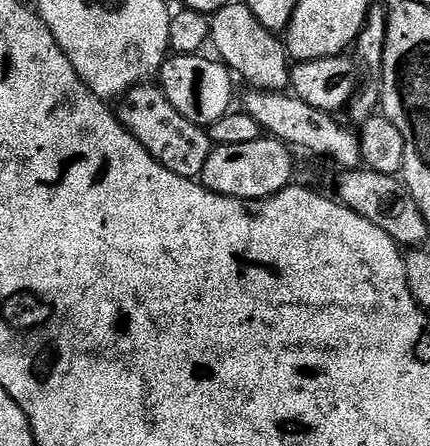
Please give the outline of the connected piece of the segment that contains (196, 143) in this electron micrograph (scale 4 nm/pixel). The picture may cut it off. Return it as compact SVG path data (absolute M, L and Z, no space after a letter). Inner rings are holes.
M141 84L129 90L119 103L118 121L129 134L140 141L142 148L161 162L172 174L183 178L199 179L202 168L206 168L206 160L210 153L210 138L203 129L191 126L185 118L164 115L166 103L160 88L154 84ZM152 85L152 86L148 86Z

